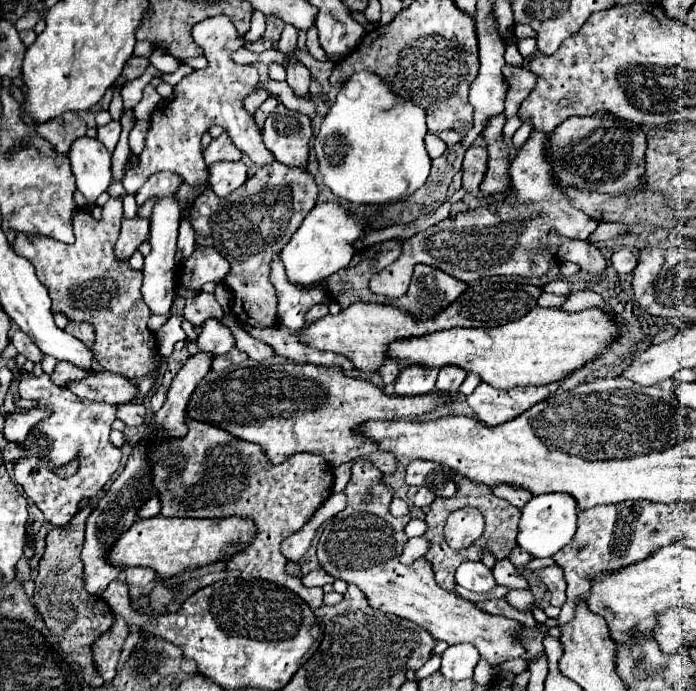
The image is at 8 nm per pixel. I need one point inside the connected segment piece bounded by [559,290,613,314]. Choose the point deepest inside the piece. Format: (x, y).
(576, 301)

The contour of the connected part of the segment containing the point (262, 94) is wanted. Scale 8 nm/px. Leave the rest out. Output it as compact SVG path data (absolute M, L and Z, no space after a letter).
M260 89L255 92L255 94L251 94L251 96L247 96L247 100L245 100L245 108L249 110L249 113L254 116L255 110L265 102L268 97L268 93L264 91L264 89Z

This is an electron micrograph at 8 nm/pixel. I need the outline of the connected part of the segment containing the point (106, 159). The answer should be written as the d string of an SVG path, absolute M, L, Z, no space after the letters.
M81 136L73 140L69 148L69 162L77 180L77 190L93 206L99 194L111 184L111 154L97 138Z

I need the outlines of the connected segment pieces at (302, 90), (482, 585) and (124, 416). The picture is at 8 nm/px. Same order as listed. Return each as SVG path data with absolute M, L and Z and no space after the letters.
M291 64L287 68L287 84L293 88L297 98L307 98L311 86L311 72L303 64Z
M463 562L457 568L455 582L473 592L487 592L497 586L491 568L487 568L483 562Z
M135 402L121 404L121 406L117 406L117 418L121 422L125 422L127 426L139 426L139 424L143 424L147 420L145 406L143 404L135 404Z

